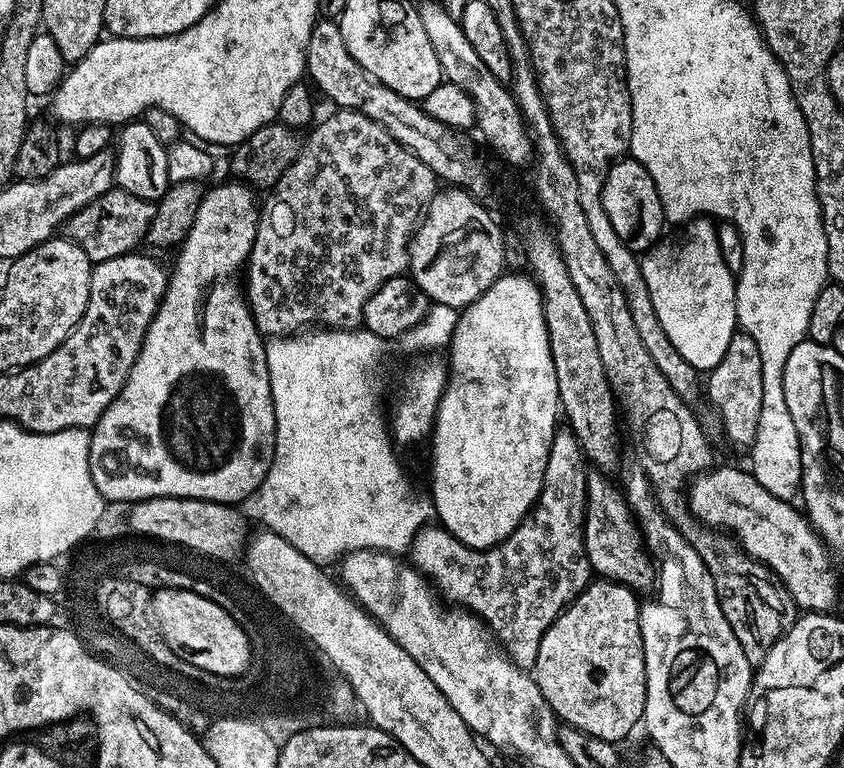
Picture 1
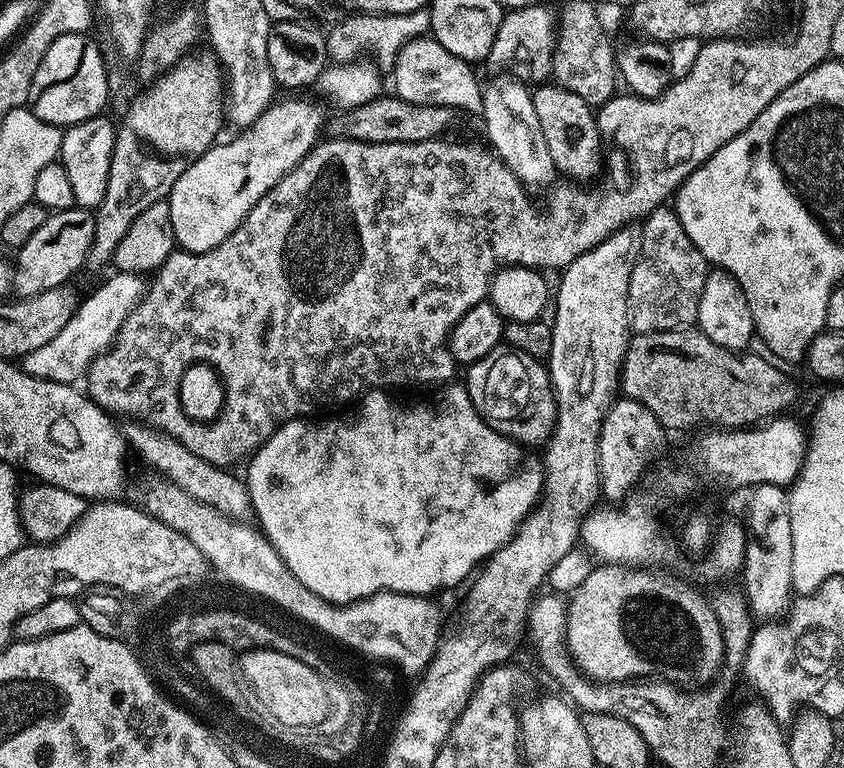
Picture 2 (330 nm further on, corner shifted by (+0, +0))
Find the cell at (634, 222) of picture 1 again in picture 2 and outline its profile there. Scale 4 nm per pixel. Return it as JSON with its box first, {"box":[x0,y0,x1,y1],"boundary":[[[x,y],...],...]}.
{"box":[532,82,602,182],"boundary":[[[544,82],[532,92],[534,111],[538,114],[538,123],[542,125],[542,135],[546,138],[546,147],[550,150],[550,158],[554,158],[554,166],[561,177],[569,176],[569,181],[584,182],[592,180],[602,172],[602,152],[600,156],[600,125],[596,122],[593,105],[588,104],[578,94],[570,94],[570,90],[557,86],[552,82]]]}

